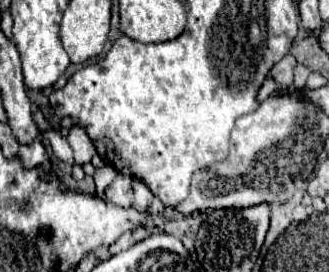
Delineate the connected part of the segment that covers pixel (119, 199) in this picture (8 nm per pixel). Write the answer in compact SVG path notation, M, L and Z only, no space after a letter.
M118 173L118 177L114 179L114 183L110 183L110 187L106 187L104 197L106 197L108 201L112 201L114 205L120 205L120 207L132 207L134 195L132 195L130 183L132 183L132 177Z

